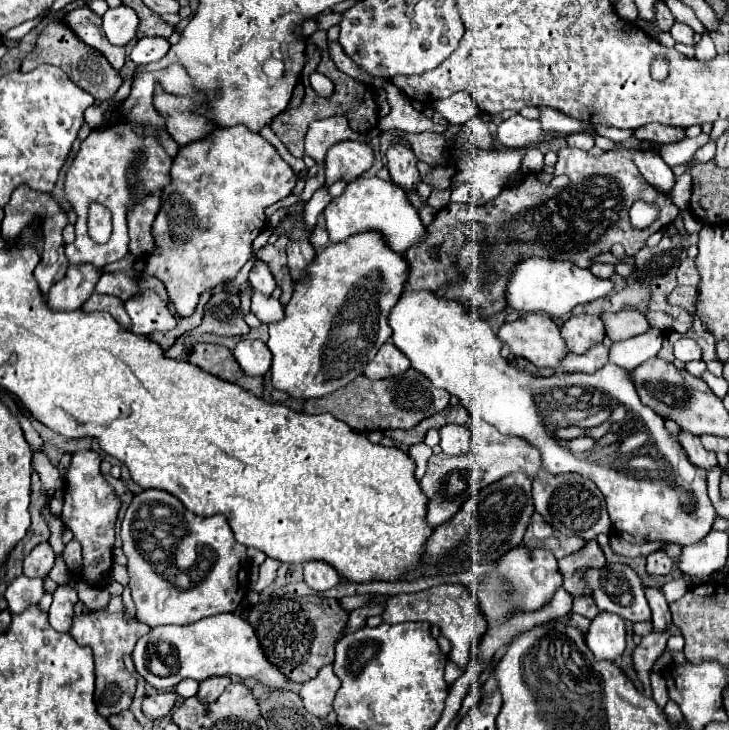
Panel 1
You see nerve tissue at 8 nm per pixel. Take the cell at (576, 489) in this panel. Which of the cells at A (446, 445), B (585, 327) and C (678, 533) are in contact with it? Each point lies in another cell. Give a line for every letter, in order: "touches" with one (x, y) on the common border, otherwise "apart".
A: apart
B: apart
C: touches (593, 482)

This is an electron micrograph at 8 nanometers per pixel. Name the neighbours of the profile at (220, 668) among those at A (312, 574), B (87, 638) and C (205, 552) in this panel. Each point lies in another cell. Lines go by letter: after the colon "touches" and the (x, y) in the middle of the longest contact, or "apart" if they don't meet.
A: apart
B: touches (138, 639)
C: touches (193, 621)

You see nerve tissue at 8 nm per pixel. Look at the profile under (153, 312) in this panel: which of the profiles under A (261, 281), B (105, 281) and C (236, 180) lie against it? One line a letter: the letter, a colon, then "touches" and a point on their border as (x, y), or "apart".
A: apart
B: touches (133, 297)
C: touches (170, 307)

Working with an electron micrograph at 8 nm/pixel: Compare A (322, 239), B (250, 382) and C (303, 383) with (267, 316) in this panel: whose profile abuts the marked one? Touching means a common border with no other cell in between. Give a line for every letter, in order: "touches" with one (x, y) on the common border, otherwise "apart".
A: apart
B: apart
C: touches (280, 318)

